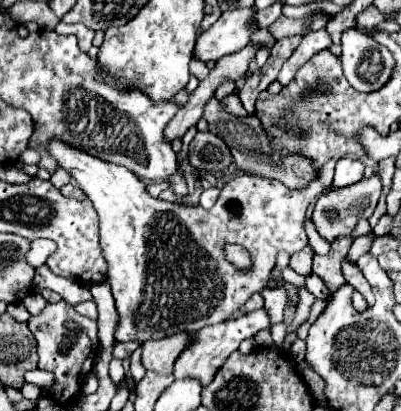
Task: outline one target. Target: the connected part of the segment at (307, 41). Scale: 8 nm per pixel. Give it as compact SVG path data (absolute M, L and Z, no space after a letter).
M320 29L320 31L312 31L312 33L306 33L300 41L300 45L296 47L296 51L292 53L292 57L284 63L284 67L280 69L278 73L278 81L282 85L286 85L288 81L292 81L292 77L296 75L296 71L318 51L324 51L332 45L330 41L330 35L326 33L326 29Z

